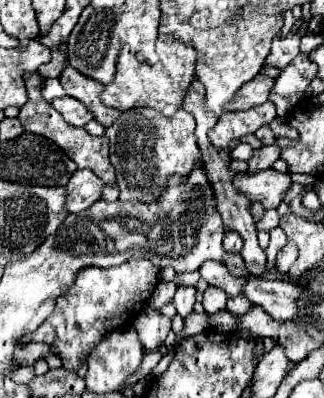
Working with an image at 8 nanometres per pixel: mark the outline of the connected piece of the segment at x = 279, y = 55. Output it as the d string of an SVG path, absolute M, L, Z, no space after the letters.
M301 17L301 27L297 31L289 31L285 37L275 37L271 53L265 59L265 67L285 69L297 55L299 55L299 41L307 31L307 19Z

